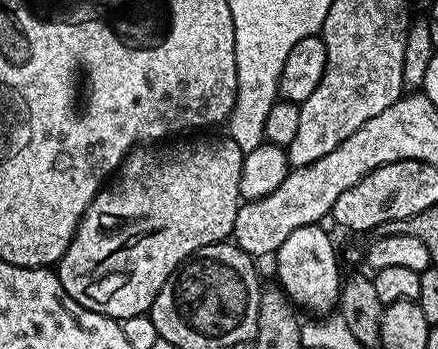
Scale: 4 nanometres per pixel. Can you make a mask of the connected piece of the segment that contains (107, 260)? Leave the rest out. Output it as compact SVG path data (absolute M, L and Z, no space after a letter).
M229 138L199 140L192 148L187 144L175 144L172 148L163 147L167 146L139 146L123 159L123 164L119 167L114 179L100 188L99 193L93 198L93 202L89 202L89 206L77 226L75 236L69 242L65 254L59 259L57 271L61 286L65 286L65 294L69 294L69 298L73 298L73 302L85 306L85 310L93 310L97 314L108 316L120 322L125 318L148 315L161 286L165 286L165 282L174 272L179 270L179 265L184 260L188 260L193 253L205 246L224 243L234 233L237 210L241 203L239 187L241 186L241 166L245 153Z

